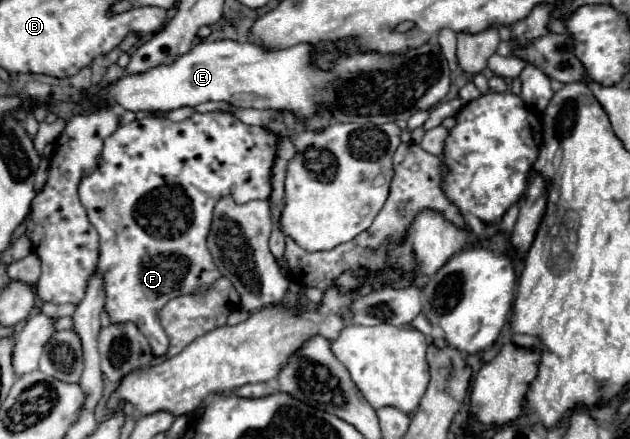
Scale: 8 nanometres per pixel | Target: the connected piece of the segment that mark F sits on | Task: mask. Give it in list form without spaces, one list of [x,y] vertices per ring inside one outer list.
[[[194,113],[192,117],[184,119],[184,121],[170,121],[164,117],[140,117],[134,119],[132,123],[126,123],[122,127],[118,127],[116,133],[112,133],[106,141],[104,141],[104,151],[102,151],[102,159],[100,159],[100,167],[96,169],[96,173],[88,175],[82,179],[80,183],[80,199],[82,205],[88,211],[90,223],[96,227],[98,235],[100,235],[100,259],[98,265],[104,273],[106,279],[106,311],[110,315],[112,323],[124,323],[124,321],[132,321],[148,339],[154,357],[164,357],[168,351],[168,335],[162,331],[162,325],[158,323],[158,307],[164,307],[168,299],[196,291],[200,285],[204,283],[214,283],[220,277],[220,271],[214,267],[214,261],[210,259],[210,253],[206,249],[206,235],[210,231],[210,219],[212,219],[212,209],[214,203],[222,197],[222,195],[234,195],[236,203],[248,203],[252,199],[268,199],[270,197],[270,175],[272,175],[272,165],[276,159],[276,143],[278,137],[274,133],[270,133],[264,127],[254,127],[254,125],[246,125],[242,123],[238,117],[234,117],[232,113]]]

